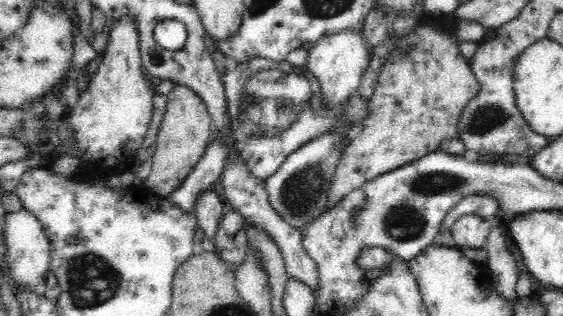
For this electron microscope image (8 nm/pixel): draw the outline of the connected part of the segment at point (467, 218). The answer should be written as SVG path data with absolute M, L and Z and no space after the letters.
M464 215L452 225L452 238L455 247L469 247L480 249L485 247L486 239L490 235L493 221L482 219L477 215Z

